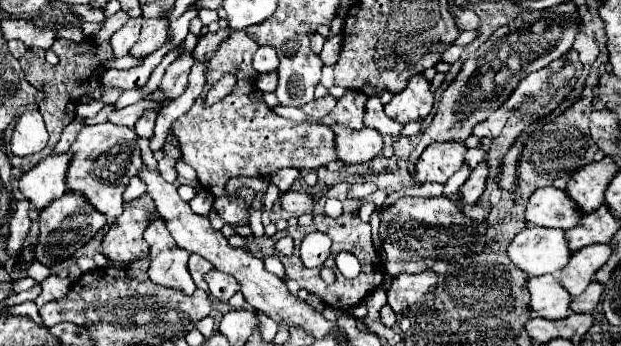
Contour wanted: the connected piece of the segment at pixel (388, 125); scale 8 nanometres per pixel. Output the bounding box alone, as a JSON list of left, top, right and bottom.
[365,98,401,136]

